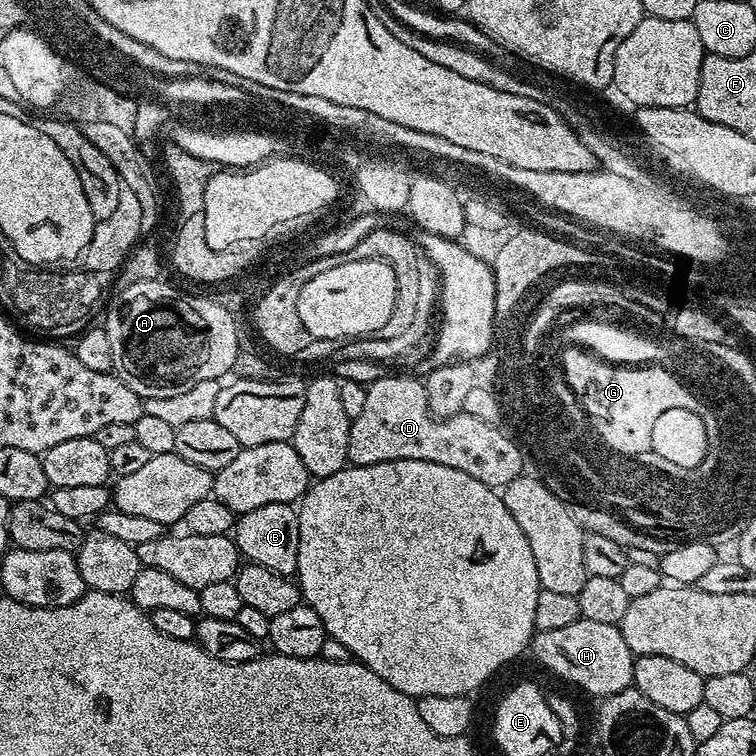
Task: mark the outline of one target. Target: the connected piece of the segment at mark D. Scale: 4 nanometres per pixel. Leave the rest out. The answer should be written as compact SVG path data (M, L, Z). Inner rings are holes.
M385 374L378 377L373 384L367 385L366 407L362 414L352 417L350 426L350 450L348 459L355 466L374 466L378 462L394 462L395 460L422 460L438 462L442 466L454 466L478 478L491 488L503 490L514 478L518 478L525 466L520 463L524 455L516 451L511 440L501 436L499 423L483 420L469 412L461 411L454 417L440 419L431 412L428 401L427 386L423 379L415 380L412 376L391 376Z

